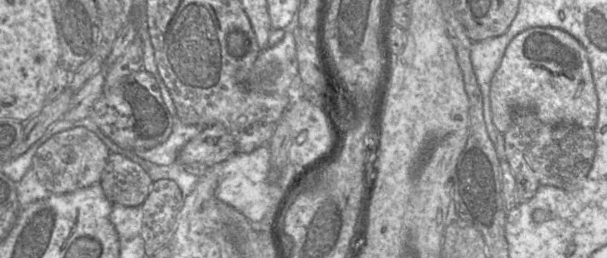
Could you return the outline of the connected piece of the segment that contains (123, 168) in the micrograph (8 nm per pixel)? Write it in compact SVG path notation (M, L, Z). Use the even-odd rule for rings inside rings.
M110 152L99 181L112 205L141 206L153 180L138 163L119 153Z

